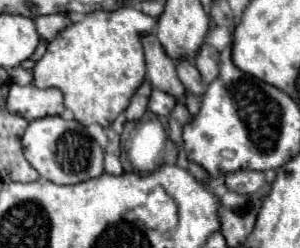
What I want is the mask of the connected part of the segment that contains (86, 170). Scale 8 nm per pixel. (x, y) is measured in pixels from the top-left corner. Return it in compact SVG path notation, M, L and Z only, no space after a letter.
M42 117L30 121L24 137L24 155L28 163L40 173L42 179L66 185L66 183L80 183L104 173L104 151L102 147L88 135L86 127L78 121L66 121L62 117Z

